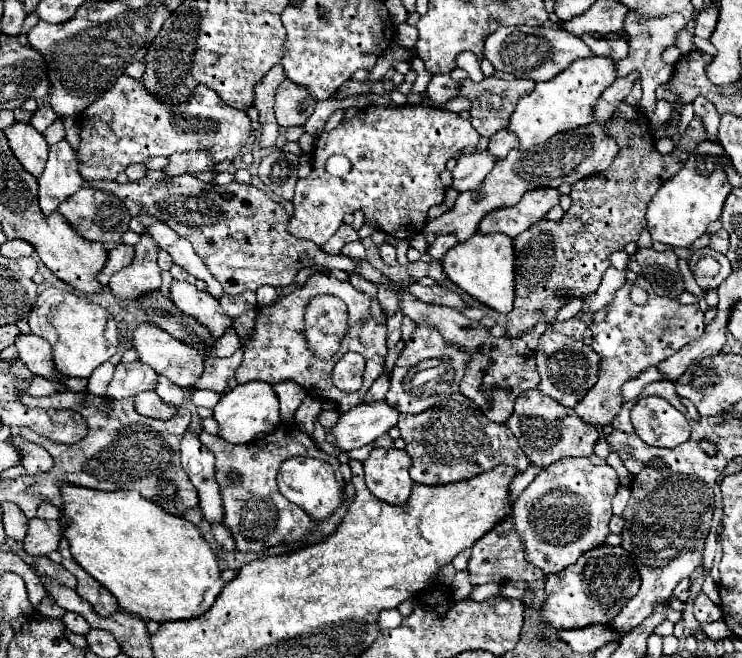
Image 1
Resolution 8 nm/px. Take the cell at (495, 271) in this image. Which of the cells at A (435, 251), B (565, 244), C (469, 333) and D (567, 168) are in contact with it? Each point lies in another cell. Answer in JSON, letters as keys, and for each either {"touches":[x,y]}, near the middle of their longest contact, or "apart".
{"A":{"touches":[450,249]},"B":{"touches":[514,276]},"C":"apart","D":{"touches":[468,237]}}

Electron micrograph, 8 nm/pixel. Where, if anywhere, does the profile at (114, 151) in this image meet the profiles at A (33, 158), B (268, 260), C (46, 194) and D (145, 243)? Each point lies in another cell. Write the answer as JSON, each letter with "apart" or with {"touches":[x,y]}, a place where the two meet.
{"A":"apart","B":{"touches":[100,179]},"C":{"touches":[78,165]},"D":"apart"}

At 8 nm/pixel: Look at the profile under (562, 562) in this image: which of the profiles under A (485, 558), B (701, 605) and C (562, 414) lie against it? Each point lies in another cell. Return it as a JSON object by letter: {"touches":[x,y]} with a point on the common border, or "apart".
{"A":{"touches":[523,548]},"B":"apart","C":{"touches":[568,457]}}

